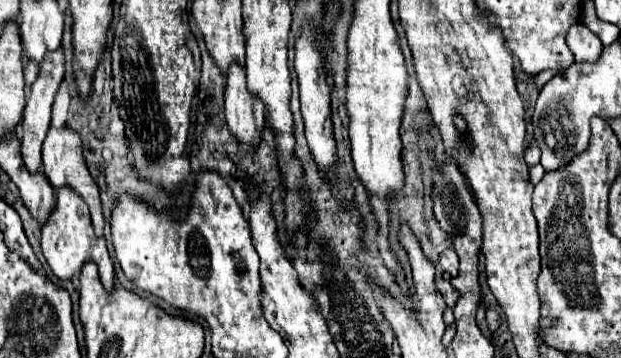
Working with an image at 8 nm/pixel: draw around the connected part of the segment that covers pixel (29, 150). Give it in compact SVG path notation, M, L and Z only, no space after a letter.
M57 48L55 52L47 52L47 56L43 58L43 64L39 68L39 76L31 84L31 96L25 104L23 124L21 124L21 132L23 132L21 154L23 154L25 166L29 172L37 172L41 168L41 146L43 146L43 140L45 140L49 124L51 124L51 106L55 100L55 92L63 80L63 72L65 72L65 56L63 56L63 50Z

